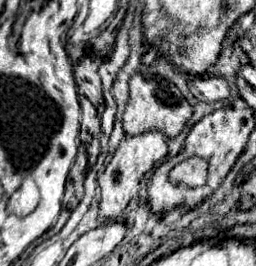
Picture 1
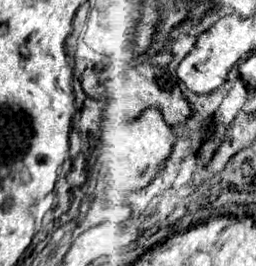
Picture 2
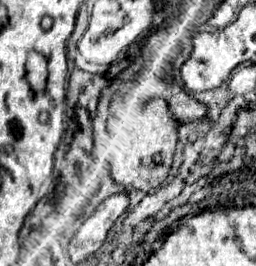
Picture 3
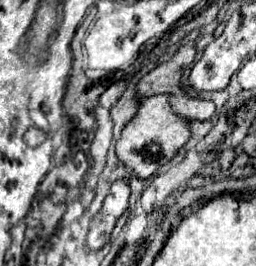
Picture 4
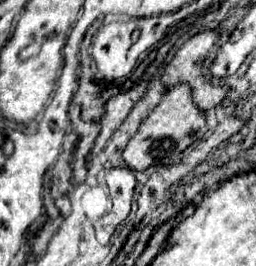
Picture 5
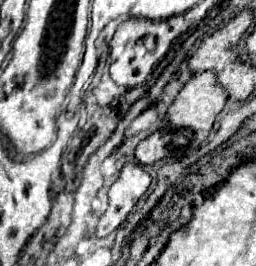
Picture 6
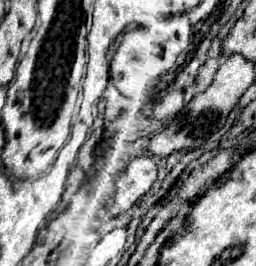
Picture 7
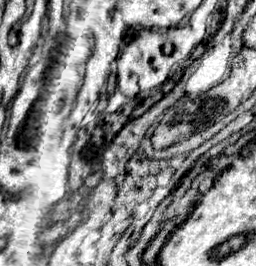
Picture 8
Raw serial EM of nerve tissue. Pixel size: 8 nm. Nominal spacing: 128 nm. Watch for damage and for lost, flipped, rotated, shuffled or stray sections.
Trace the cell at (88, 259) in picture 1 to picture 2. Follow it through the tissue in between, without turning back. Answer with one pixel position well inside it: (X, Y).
(90, 246)

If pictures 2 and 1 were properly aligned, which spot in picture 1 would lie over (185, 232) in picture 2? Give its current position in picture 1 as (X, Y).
(182, 238)

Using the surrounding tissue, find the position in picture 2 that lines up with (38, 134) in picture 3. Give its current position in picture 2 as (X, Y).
(40, 136)

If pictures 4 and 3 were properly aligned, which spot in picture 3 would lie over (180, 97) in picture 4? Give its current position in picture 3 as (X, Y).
(183, 90)

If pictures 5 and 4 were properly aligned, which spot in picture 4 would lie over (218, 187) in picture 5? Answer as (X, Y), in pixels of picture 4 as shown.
(220, 187)

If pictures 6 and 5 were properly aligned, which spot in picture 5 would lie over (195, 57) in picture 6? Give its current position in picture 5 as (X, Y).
(195, 59)

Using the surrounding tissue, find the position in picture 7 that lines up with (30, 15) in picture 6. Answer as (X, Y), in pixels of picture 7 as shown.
(31, 21)

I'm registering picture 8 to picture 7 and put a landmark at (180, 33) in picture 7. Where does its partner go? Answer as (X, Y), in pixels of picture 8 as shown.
(182, 35)

